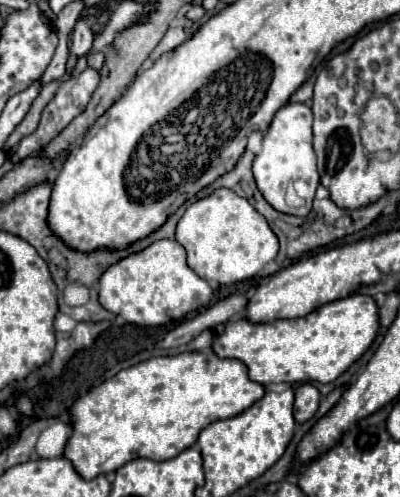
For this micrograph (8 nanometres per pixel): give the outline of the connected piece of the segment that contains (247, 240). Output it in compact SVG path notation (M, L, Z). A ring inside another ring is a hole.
M217 189L187 207L175 229L175 239L187 251L187 265L207 281L231 285L257 275L279 251L279 241L263 215L231 189Z

